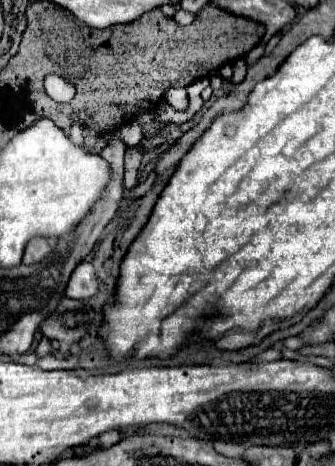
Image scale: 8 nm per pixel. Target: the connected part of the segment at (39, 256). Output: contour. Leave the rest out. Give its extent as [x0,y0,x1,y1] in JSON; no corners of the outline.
[23,239,51,265]

